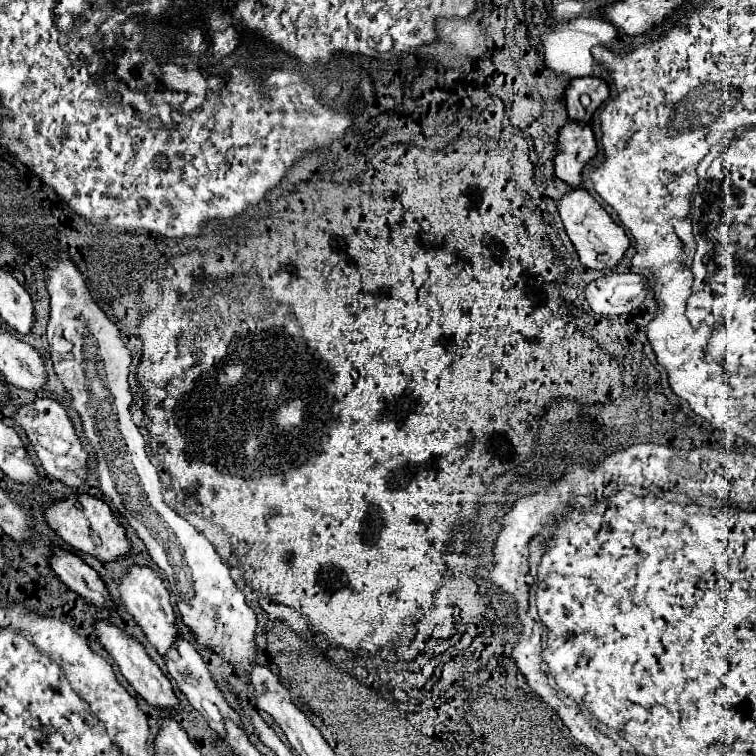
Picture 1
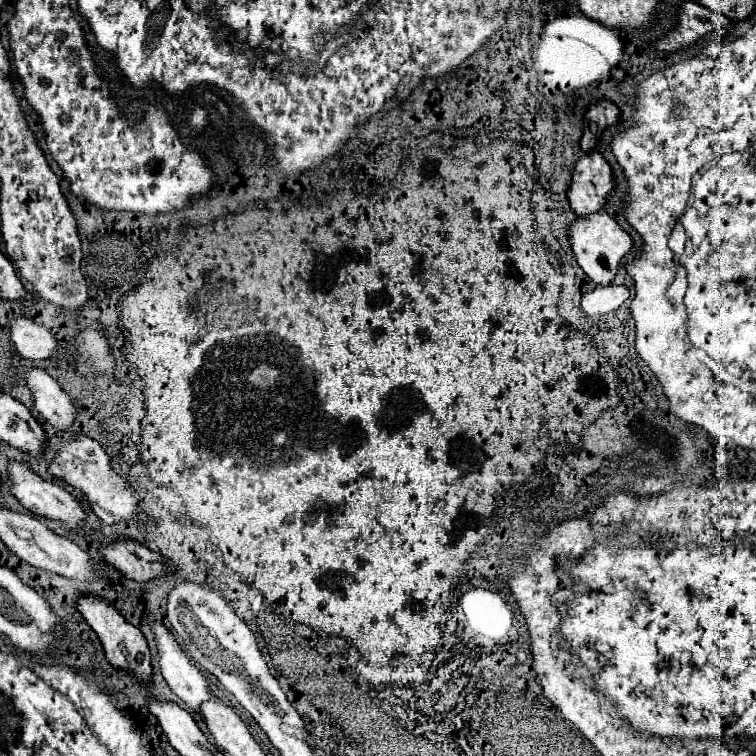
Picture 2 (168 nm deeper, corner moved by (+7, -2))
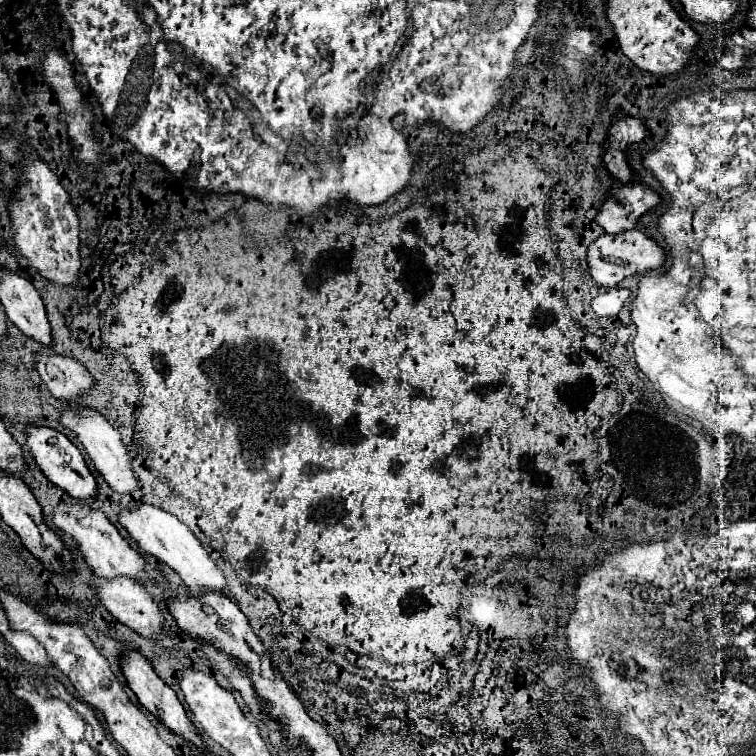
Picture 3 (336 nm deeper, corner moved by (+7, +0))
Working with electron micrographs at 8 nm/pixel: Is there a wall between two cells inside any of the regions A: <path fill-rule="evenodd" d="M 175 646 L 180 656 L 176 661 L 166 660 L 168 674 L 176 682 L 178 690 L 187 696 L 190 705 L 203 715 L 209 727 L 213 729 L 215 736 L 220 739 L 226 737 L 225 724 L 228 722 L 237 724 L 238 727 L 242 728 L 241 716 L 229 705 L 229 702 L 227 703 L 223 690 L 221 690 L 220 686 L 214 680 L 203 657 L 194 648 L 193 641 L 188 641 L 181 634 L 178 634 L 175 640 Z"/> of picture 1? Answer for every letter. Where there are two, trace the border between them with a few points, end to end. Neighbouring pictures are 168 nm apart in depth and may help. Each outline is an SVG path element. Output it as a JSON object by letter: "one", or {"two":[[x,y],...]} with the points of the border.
{"A":"one"}

